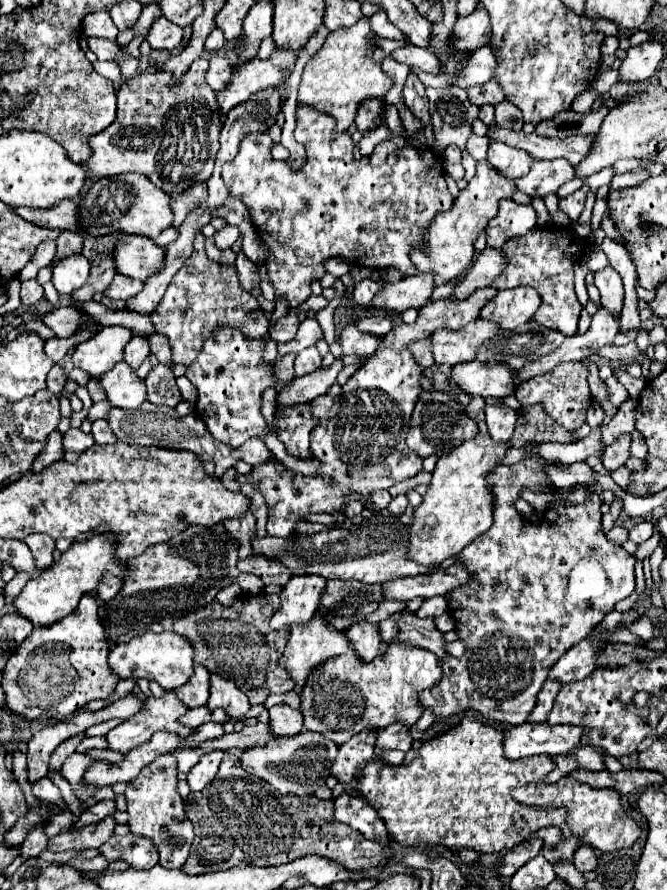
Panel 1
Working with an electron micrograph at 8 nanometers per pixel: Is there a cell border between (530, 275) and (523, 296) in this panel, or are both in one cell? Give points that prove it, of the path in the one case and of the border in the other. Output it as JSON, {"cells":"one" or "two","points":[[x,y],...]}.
{"cells":"two","points":[[497,289],[511,289],[518,288],[519,286],[535,288],[539,296],[541,296],[541,305],[537,312],[535,312],[533,319]]}

